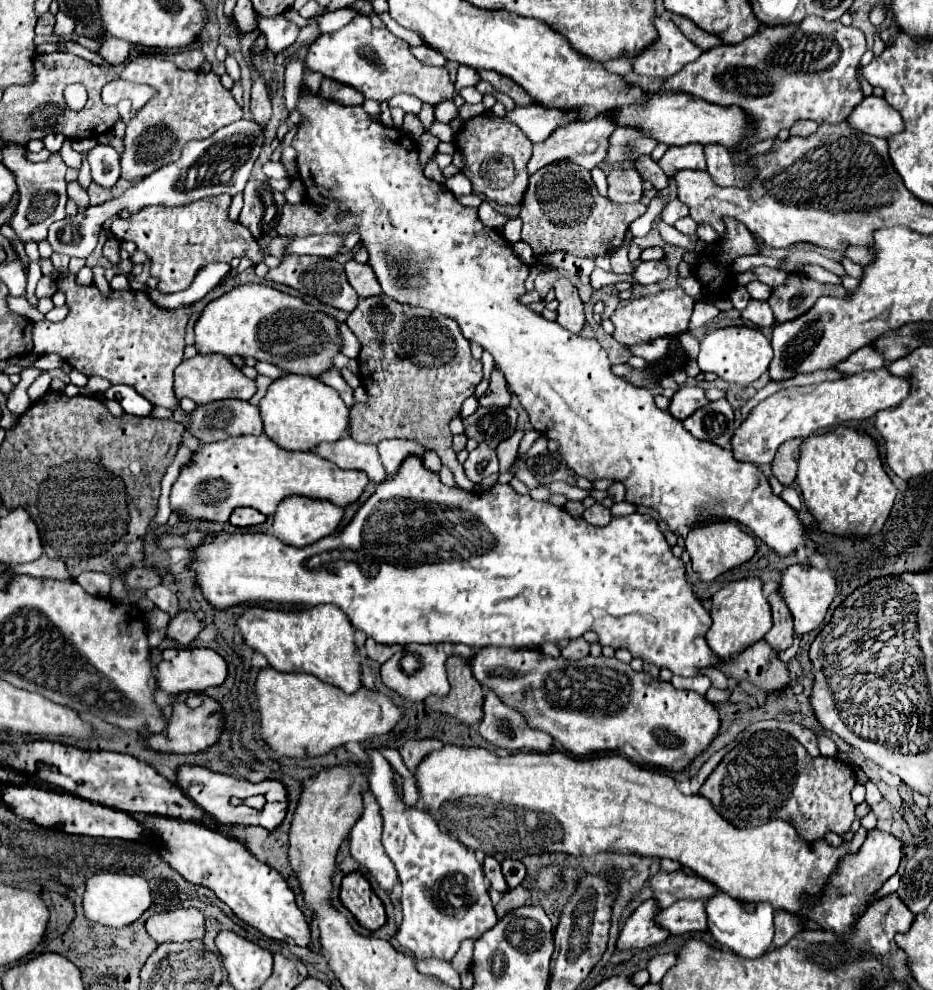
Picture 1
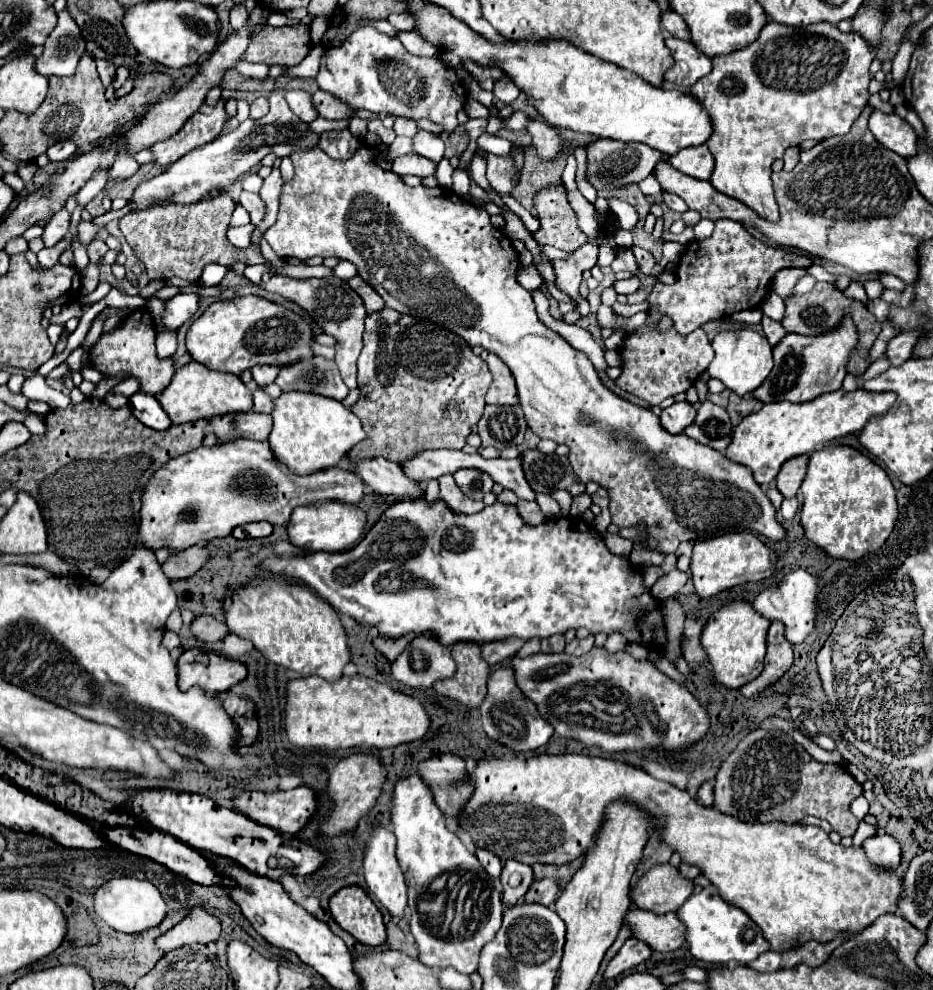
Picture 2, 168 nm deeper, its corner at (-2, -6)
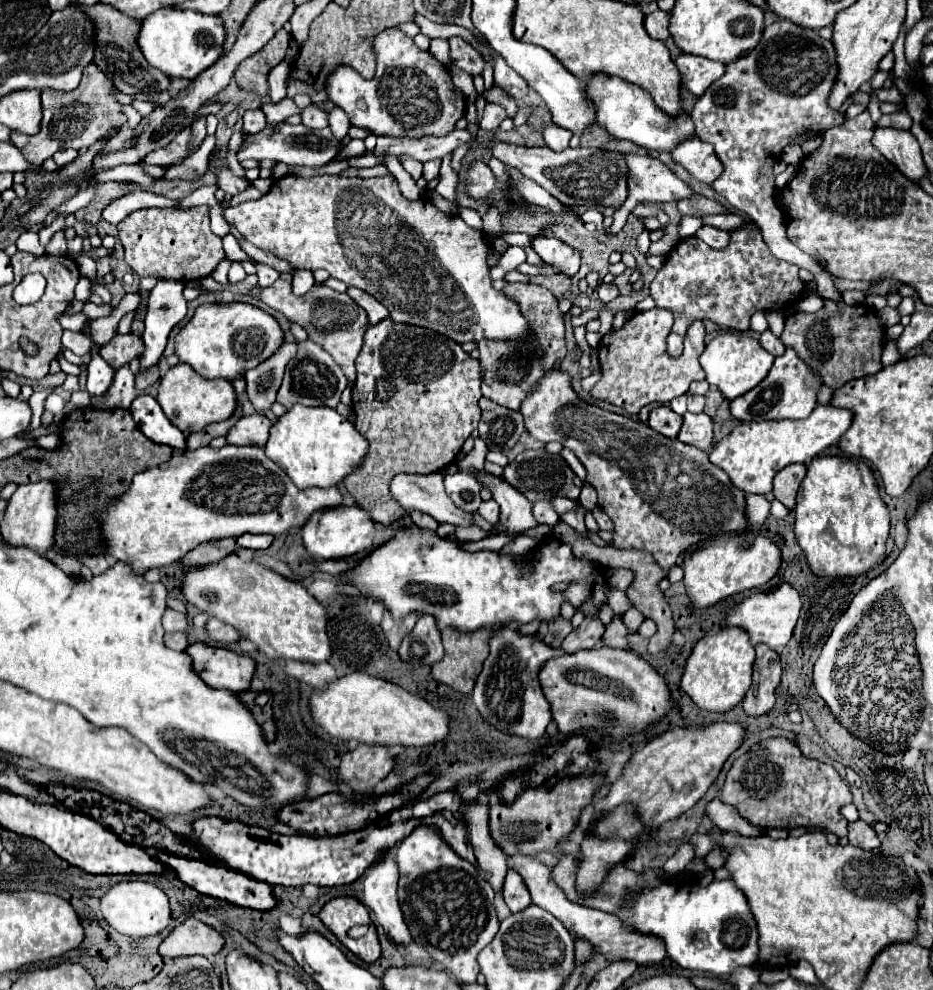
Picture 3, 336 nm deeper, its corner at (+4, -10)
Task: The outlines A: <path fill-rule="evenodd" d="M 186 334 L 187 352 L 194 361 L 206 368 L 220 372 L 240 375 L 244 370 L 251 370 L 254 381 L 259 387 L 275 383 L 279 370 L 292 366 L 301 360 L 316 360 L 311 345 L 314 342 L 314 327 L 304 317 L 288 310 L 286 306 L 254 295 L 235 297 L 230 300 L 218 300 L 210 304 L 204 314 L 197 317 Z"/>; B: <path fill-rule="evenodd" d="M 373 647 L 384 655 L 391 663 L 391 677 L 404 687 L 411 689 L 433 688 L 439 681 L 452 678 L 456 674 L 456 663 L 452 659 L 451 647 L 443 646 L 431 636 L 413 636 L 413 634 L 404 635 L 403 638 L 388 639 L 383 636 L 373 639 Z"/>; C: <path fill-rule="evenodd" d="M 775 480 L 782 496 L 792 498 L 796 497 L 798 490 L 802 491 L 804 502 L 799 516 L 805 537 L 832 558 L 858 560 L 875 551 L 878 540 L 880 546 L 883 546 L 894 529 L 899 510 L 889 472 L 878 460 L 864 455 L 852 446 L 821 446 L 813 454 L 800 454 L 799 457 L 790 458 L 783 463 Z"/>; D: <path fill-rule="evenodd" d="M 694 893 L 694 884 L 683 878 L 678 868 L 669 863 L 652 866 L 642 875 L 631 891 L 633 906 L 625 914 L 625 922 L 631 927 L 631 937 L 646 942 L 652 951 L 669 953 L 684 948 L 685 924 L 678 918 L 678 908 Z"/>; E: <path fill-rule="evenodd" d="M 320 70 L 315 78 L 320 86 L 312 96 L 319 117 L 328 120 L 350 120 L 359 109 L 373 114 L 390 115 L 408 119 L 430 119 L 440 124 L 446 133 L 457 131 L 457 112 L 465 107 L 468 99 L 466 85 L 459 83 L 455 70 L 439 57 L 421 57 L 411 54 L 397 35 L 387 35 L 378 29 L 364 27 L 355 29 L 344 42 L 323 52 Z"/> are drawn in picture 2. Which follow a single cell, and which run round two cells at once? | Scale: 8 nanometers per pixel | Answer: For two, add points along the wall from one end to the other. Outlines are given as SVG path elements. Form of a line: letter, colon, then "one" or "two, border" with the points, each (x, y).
A: two, border (280, 368), (276, 365), (258, 364), (250, 369)
B: two, border (414, 636), (395, 659), (390, 662)
C: two, border (809, 455), (806, 473), (799, 489)
D: two, border (633, 906), (648, 909), (658, 914), (668, 911), (675, 912)
E: two, border (320, 89), (333, 93), (355, 110)

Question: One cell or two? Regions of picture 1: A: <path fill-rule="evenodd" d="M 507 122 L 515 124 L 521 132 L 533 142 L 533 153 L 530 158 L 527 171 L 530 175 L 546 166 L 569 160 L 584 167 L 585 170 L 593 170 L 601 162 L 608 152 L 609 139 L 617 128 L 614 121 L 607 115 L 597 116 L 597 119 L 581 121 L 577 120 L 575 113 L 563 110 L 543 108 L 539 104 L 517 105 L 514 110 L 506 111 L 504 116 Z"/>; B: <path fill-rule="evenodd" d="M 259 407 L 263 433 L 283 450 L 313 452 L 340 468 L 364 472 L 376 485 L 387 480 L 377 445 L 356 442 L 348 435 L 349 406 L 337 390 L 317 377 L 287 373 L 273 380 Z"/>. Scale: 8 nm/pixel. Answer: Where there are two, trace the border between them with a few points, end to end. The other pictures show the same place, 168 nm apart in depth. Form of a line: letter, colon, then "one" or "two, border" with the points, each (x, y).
A: two, border (577, 120), (556, 127), (540, 142), (538, 141), (533, 144)
B: two, border (347, 434), (333, 442), (323, 442), (313, 451)

